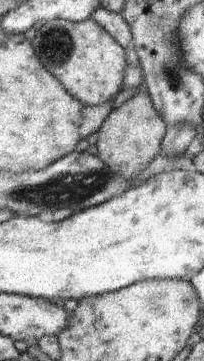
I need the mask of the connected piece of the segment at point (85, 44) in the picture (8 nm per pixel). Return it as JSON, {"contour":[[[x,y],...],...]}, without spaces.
{"contour":[[[48,20],[38,30],[36,37],[34,45],[37,45],[37,53],[41,53],[40,60],[82,102],[90,106],[100,106],[113,101],[121,93],[127,73],[127,51],[97,20]]]}

